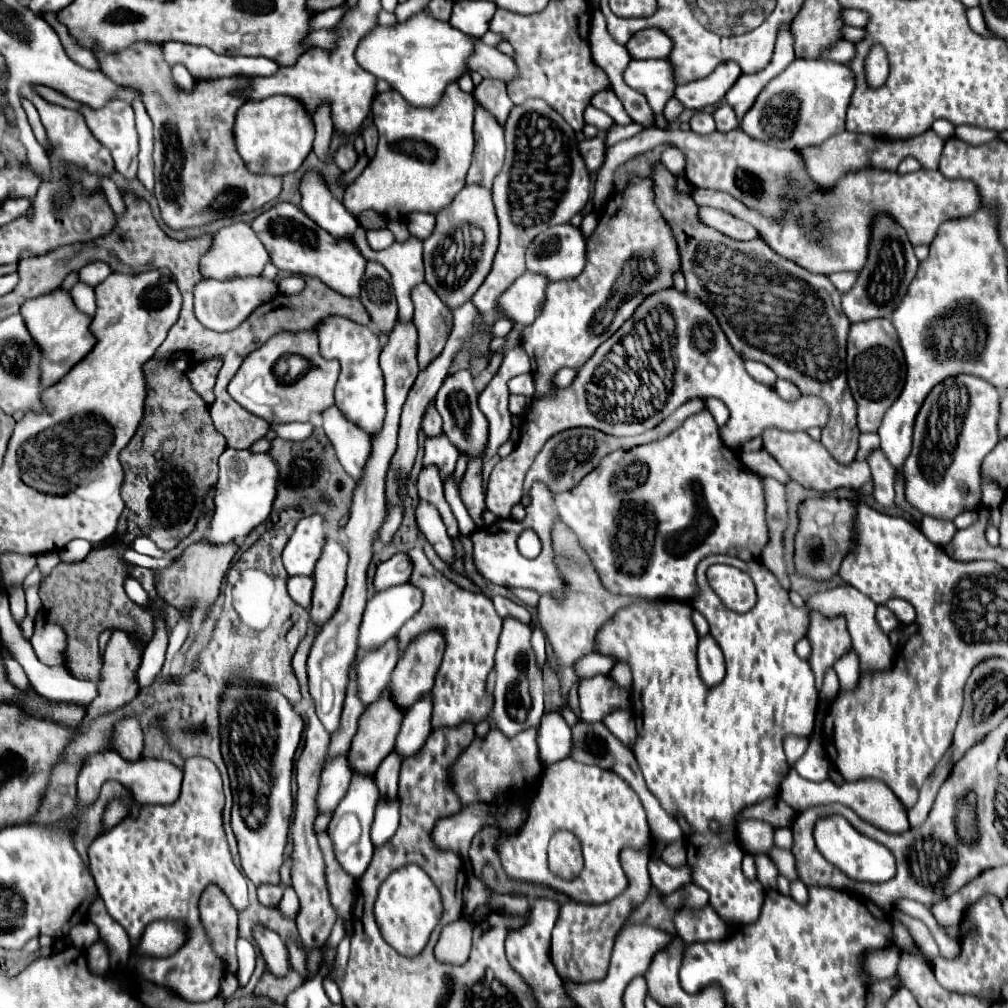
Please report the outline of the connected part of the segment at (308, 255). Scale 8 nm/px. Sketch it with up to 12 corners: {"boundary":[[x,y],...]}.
{"boundary":[[277,202],[251,226],[279,270],[359,298],[367,260]]}

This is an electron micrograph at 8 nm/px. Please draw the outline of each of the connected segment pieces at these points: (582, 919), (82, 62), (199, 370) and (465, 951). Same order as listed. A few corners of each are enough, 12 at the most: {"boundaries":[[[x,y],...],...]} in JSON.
{"boundaries":[[[625,848],[629,886],[561,906],[551,962],[563,982],[607,976],[613,936],[653,888],[647,850]],[[57,12],[43,14],[55,28],[67,56],[89,70],[99,70],[91,50],[83,48],[57,20]],[[221,356],[187,370],[195,392],[211,406]],[[461,918],[441,930],[439,962],[463,964],[471,950],[471,922]]]}

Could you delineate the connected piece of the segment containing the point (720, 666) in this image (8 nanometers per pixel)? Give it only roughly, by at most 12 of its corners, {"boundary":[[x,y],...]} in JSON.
{"boundary":[[713,636],[699,640],[699,674],[707,688],[725,678],[723,652]]}

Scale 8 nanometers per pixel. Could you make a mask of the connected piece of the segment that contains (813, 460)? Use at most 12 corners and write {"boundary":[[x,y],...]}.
{"boundary":[[767,428],[763,448],[805,488],[859,490],[867,462],[839,464],[807,432]]}

